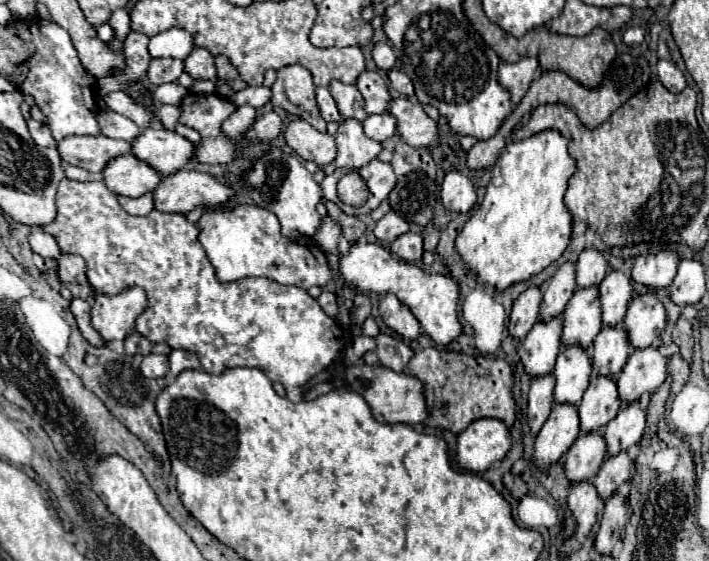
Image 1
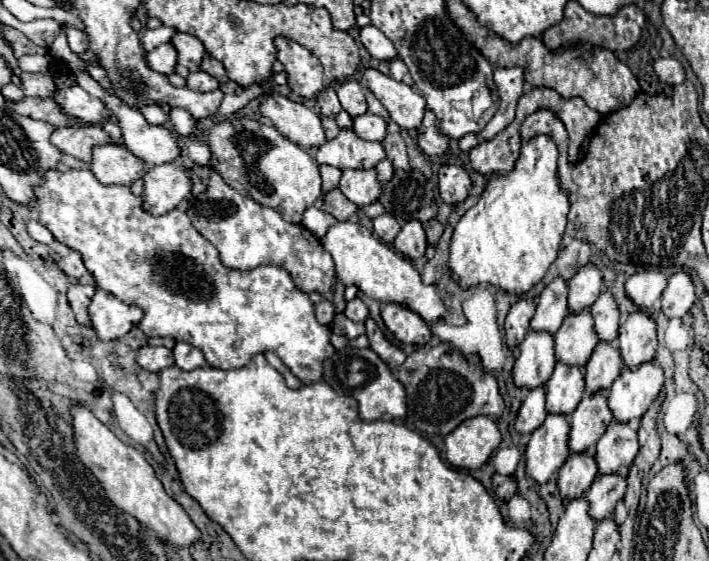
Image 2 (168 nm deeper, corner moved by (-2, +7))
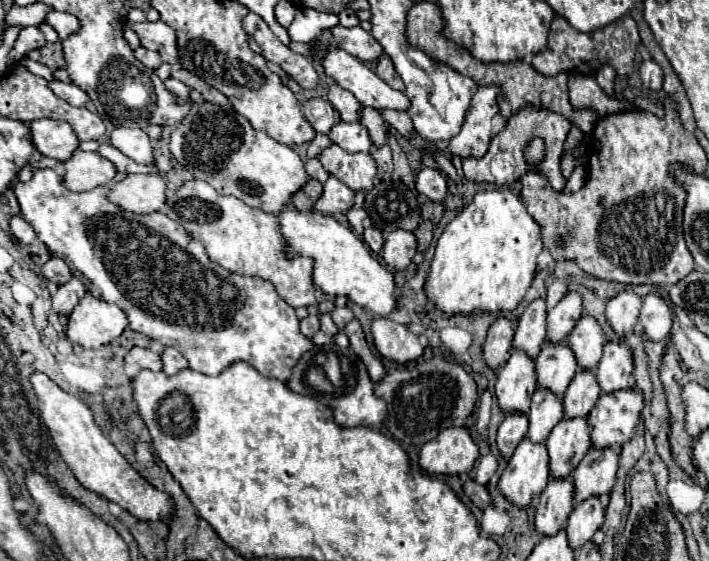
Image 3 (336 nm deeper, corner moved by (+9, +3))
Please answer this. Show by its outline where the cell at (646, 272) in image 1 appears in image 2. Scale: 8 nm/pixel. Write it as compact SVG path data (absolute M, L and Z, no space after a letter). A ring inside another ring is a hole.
M647 270L627 278L625 292L635 306L651 308L661 298L665 286L667 286L667 278L659 270Z

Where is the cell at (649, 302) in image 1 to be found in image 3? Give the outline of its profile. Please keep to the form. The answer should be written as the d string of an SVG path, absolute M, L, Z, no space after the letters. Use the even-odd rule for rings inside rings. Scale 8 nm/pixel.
M610 340L604 346L604 356L596 368L596 378L602 392L628 388L632 384L632 372L634 356L630 346L626 346L622 340Z

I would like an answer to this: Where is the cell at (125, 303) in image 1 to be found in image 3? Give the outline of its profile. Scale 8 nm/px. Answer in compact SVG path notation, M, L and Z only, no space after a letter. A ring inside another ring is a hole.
M86 292L84 300L68 316L68 338L84 348L100 348L116 340L128 326L122 308L94 298Z

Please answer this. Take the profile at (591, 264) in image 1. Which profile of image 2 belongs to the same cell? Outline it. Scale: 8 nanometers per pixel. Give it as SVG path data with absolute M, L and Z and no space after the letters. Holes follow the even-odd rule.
M591 264L583 266L569 280L569 312L579 314L581 310L591 308L591 304L599 298L601 288L603 288L601 272Z

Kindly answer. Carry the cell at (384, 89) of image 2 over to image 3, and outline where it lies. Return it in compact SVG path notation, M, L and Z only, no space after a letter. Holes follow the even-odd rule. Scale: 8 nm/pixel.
M332 48L328 52L324 58L324 70L338 86L350 90L362 106L398 112L406 112L410 108L410 100L404 92L390 88L364 62L350 56L342 48Z

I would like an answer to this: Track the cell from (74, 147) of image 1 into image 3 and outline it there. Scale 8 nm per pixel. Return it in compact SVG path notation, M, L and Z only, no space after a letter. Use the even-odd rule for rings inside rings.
M34 120L30 122L30 134L36 150L54 160L68 160L78 148L80 140L72 126L62 120Z

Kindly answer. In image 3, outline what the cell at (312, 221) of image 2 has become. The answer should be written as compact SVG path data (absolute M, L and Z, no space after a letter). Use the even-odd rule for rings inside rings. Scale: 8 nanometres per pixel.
M330 176L324 184L324 192L322 192L320 200L314 204L314 212L324 214L324 216L348 212L354 206L354 194L356 192L352 188L348 188L344 182Z

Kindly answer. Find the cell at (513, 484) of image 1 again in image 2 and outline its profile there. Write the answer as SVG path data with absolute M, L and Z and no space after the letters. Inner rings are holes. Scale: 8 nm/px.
M493 474L491 478L491 484L493 484L493 492L499 500L509 500L515 492L517 492L517 486L515 486L515 480L511 476L501 476L501 474Z

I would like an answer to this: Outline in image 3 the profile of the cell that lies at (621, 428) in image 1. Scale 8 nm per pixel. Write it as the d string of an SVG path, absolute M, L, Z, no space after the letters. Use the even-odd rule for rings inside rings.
M590 448L582 462L574 470L574 498L586 500L590 496L602 496L616 484L618 452L614 448Z

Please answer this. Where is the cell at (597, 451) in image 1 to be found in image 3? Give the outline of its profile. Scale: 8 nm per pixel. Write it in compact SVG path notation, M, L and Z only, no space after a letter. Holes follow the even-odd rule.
M550 478L536 506L536 532L544 536L556 534L566 526L574 506L574 484L570 478Z

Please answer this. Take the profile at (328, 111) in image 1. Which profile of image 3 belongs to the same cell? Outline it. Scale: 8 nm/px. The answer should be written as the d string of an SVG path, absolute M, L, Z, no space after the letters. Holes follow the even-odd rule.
M312 98L304 104L304 116L312 124L316 132L328 134L330 128L334 126L334 108L328 100L324 98Z

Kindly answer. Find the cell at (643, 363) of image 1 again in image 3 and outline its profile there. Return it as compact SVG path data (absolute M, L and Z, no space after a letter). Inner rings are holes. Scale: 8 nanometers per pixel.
M636 388L602 394L590 412L592 446L622 446L634 436L644 408L644 394Z

